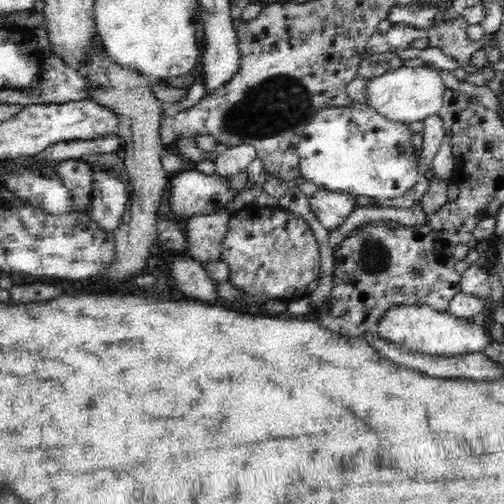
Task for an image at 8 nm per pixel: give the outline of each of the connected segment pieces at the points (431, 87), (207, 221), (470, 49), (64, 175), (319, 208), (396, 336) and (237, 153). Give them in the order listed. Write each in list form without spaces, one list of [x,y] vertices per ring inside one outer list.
[[[426,65],[420,68],[404,66],[379,78],[368,80],[365,103],[392,122],[410,124],[438,114],[440,107],[443,106],[446,90],[447,86],[443,83],[439,71],[432,66]]]
[[[227,210],[196,215],[186,219],[190,257],[200,263],[222,260],[222,240],[228,230],[231,213]]]
[[[456,18],[456,20],[438,20],[434,26],[430,26],[429,43],[431,46],[440,48],[448,58],[454,58],[460,64],[470,62],[470,57],[476,50],[486,46],[486,40],[479,39],[472,41],[466,35],[466,21]]]
[[[80,159],[58,162],[56,169],[63,185],[71,192],[73,213],[88,214],[88,208],[92,204],[94,170]]]
[[[324,188],[309,197],[311,211],[317,216],[322,226],[333,231],[344,224],[344,220],[356,210],[355,196],[345,192],[334,192]]]
[[[397,305],[377,320],[376,336],[385,343],[396,344],[400,350],[428,356],[460,356],[483,352],[491,338],[486,328],[471,319],[458,318],[448,312],[437,312],[424,305]]]
[[[250,144],[223,148],[218,151],[215,158],[215,174],[226,177],[244,172],[256,157],[258,157],[256,149]]]

